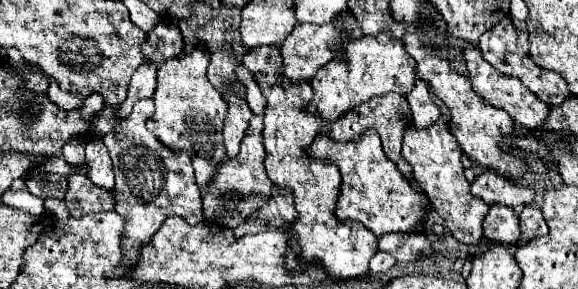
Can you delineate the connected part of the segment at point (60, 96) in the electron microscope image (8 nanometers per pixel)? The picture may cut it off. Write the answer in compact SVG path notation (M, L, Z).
M52 79L52 83L48 83L48 97L50 97L54 103L64 105L64 107L70 107L70 109L80 107L80 103L84 103L84 99L80 99L80 97L76 97L76 95L70 95L70 93L62 91L54 79Z

